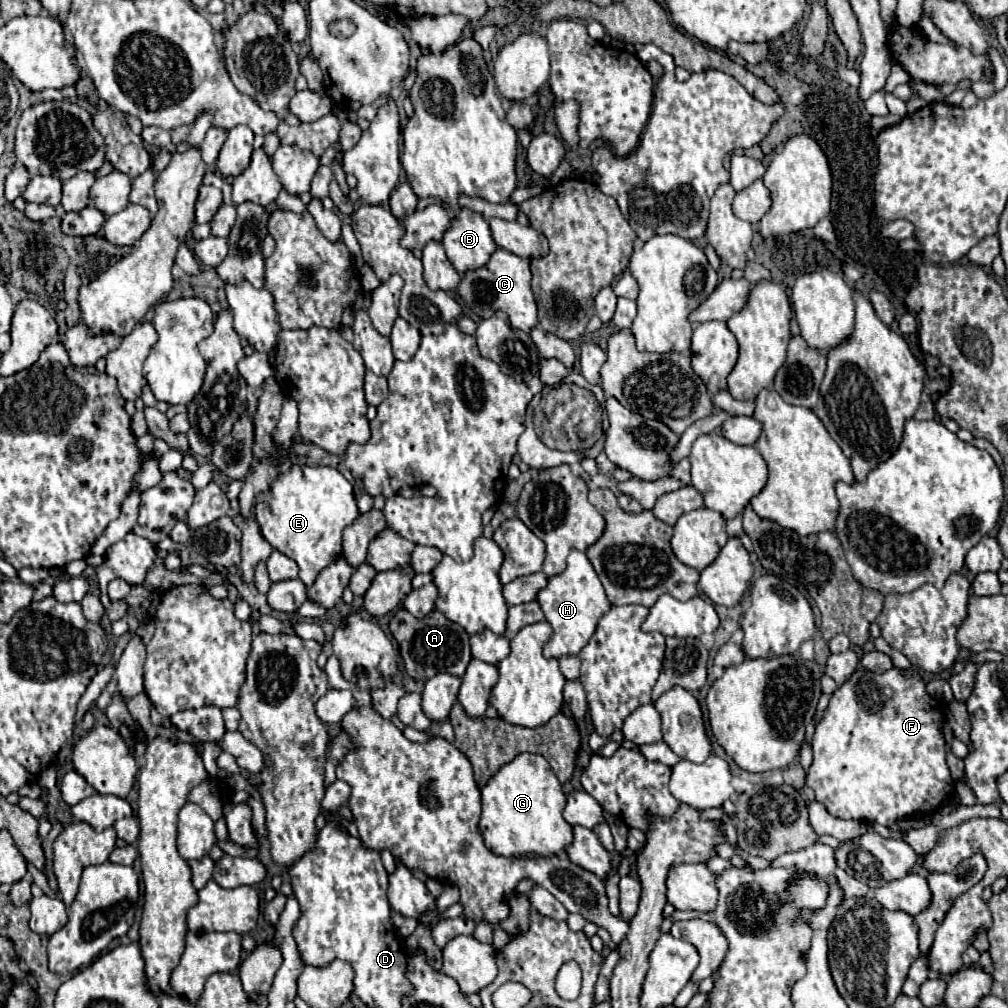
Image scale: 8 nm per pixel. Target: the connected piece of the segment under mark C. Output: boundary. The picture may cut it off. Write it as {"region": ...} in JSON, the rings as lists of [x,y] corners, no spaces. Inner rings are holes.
{"region":[[[496,249],[490,255],[490,261],[486,265],[466,271],[462,275],[456,295],[458,295],[460,303],[468,311],[478,315],[480,319],[492,317],[494,311],[504,311],[508,315],[512,327],[528,333],[532,327],[538,325],[538,307],[536,307],[536,299],[530,289],[530,279],[532,279],[532,275],[530,275],[530,261],[528,259],[522,259],[506,249]]]}

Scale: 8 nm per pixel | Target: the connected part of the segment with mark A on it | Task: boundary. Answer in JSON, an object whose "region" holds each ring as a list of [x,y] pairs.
{"region":[[[398,609],[394,613],[394,617],[390,619],[388,627],[390,627],[390,633],[394,635],[394,639],[398,643],[400,657],[404,661],[404,669],[410,677],[426,681],[438,673],[450,673],[456,677],[464,675],[466,665],[472,659],[468,633],[460,625],[448,621],[438,609],[434,609],[424,619],[416,619],[406,609]]]}

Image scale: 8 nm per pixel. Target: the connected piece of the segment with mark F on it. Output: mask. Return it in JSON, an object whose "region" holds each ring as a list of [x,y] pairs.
{"region":[[[858,667],[852,677],[834,691],[820,723],[816,725],[816,733],[814,733],[814,739],[812,739],[812,753],[814,753],[814,759],[812,759],[812,765],[806,773],[806,785],[810,789],[814,789],[816,793],[816,799],[828,809],[830,815],[834,817],[840,817],[840,819],[858,819],[858,821],[864,821],[864,823],[880,823],[880,825],[892,825],[896,819],[902,819],[902,817],[918,817],[920,813],[924,815],[930,815],[934,811],[938,811],[940,807],[944,807],[944,803],[954,795],[954,779],[950,775],[950,769],[948,769],[948,763],[946,763],[946,743],[944,743],[944,737],[942,737],[942,731],[940,731],[940,725],[946,717],[946,711],[944,707],[940,705],[938,699],[930,697],[924,689],[924,679],[912,671],[912,677],[904,677],[896,667],[892,667],[890,671],[886,673],[872,673],[868,669],[862,669]]]}

